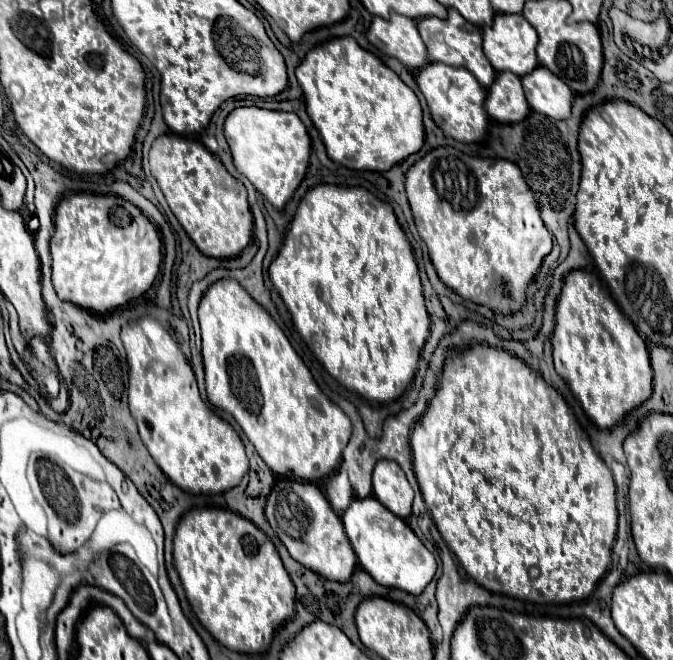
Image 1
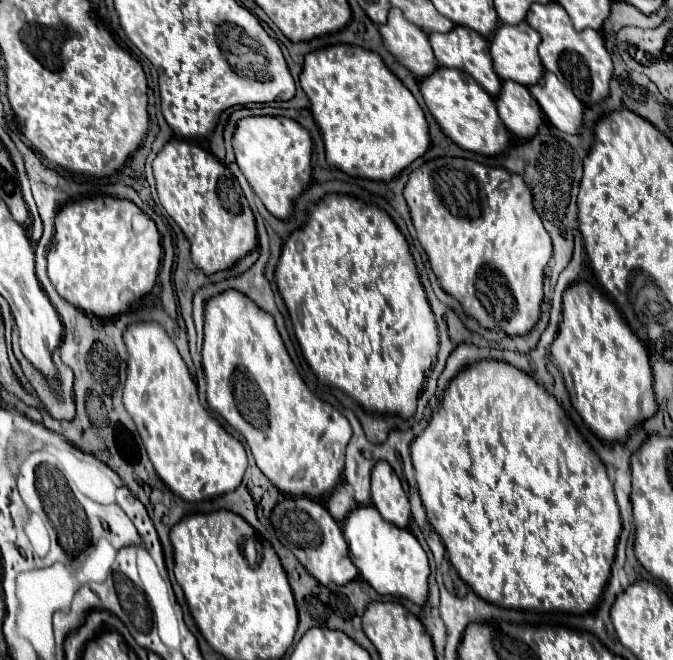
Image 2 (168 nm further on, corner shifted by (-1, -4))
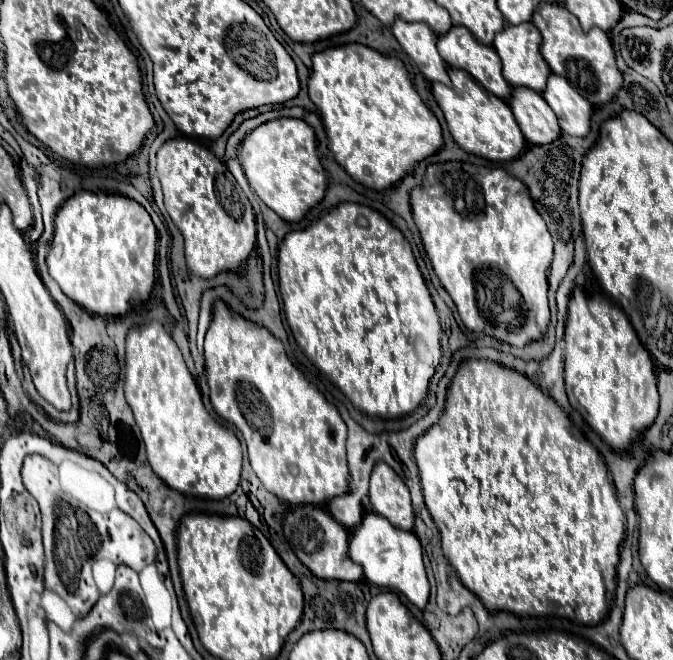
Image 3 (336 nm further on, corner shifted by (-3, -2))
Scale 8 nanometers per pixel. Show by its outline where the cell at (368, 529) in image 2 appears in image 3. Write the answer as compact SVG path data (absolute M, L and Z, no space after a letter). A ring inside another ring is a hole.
M368 513L364 515L360 527L356 527L356 531L350 533L348 553L354 563L362 565L364 577L370 583L378 587L390 587L394 591L400 591L416 607L420 609L426 607L428 595L430 595L430 583L428 583L424 561L422 561L422 545L412 531L396 529L382 515Z

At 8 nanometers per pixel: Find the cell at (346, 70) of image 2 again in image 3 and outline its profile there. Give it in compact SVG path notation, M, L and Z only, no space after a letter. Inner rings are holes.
M360 43L314 53L308 93L324 121L328 149L334 153L336 161L354 181L370 189L388 189L390 185L398 183L406 173L410 173L418 161L430 157L442 147L442 131L438 119L424 105L424 101L412 87L408 71L396 57L386 57Z

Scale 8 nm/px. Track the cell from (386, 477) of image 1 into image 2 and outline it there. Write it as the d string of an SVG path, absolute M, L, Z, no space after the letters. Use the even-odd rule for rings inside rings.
M378 461L372 469L372 503L380 515L404 529L410 523L410 501L398 475L386 461Z

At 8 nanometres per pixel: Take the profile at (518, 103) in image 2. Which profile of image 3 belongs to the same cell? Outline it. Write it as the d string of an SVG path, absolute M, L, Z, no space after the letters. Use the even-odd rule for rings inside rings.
M516 87L512 89L508 105L520 123L522 135L532 145L552 143L560 135L558 119L548 103L544 103L544 97L540 93L528 87Z

